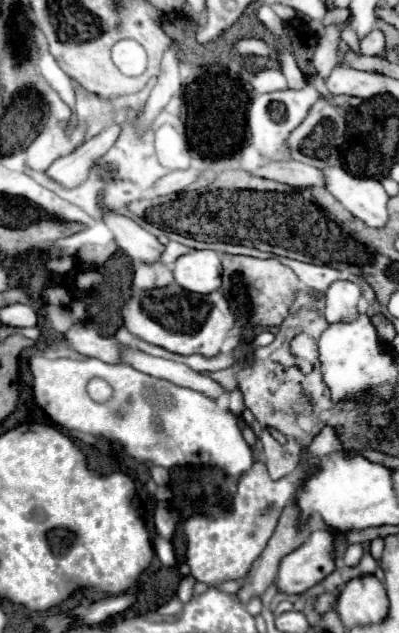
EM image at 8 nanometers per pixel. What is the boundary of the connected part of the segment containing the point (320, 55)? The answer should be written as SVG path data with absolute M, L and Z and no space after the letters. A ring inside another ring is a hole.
M337 24L327 26L325 32L321 34L317 50L313 54L315 56L313 64L315 64L317 76L325 78L337 66L337 46L339 46L339 40L341 40L341 30L337 28ZM333 56L335 56L335 60L333 60Z

